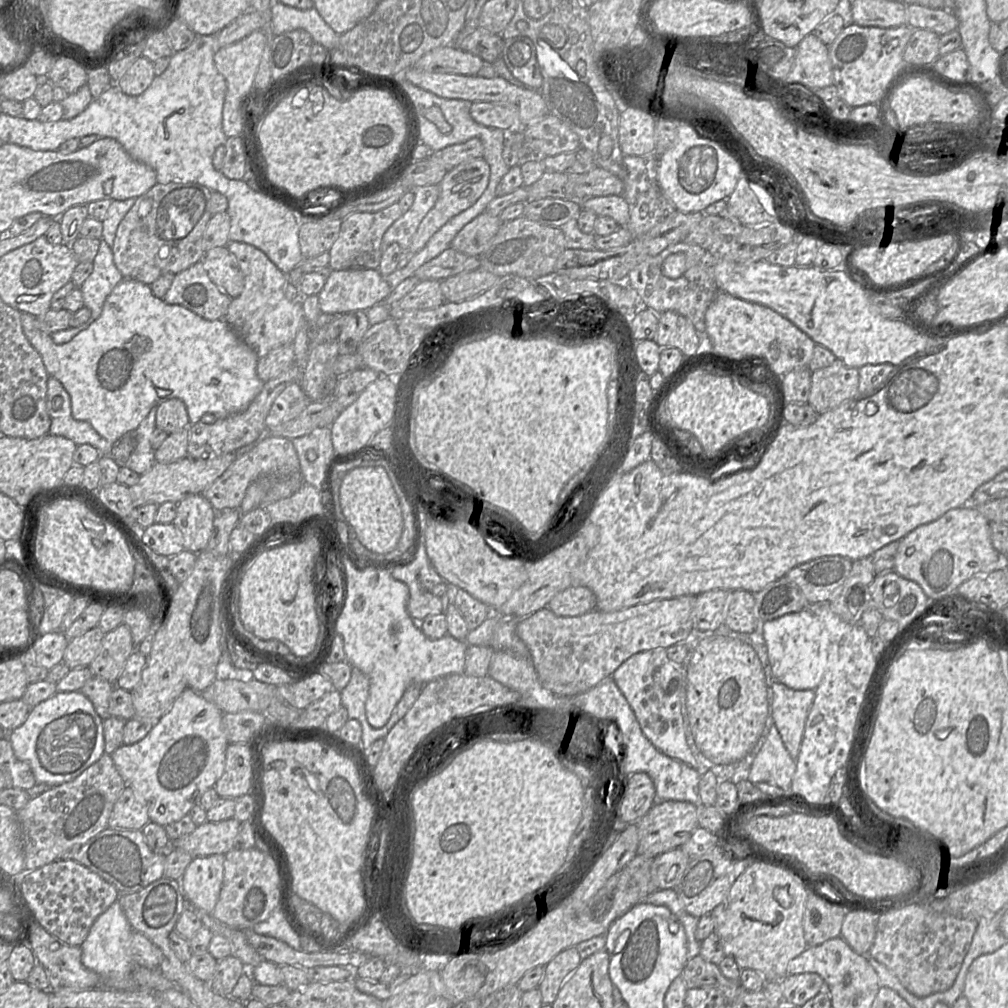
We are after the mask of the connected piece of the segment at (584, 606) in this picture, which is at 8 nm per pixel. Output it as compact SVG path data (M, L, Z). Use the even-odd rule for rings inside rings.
M571 586L555 595L547 608L558 616L579 616L596 609L596 597L585 586Z

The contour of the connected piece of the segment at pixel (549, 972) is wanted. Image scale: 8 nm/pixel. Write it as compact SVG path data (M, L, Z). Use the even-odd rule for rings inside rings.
M575 946L558 953L545 965L545 975L538 988L543 1004L552 1004L557 998L562 984L575 972L582 961Z

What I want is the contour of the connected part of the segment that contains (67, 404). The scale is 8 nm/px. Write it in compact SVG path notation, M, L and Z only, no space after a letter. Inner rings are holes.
M49 376L47 380L46 409L51 419L49 434L66 437L77 446L90 444L101 455L110 455L114 443L102 438L90 423L73 418L70 396L61 382L53 376Z

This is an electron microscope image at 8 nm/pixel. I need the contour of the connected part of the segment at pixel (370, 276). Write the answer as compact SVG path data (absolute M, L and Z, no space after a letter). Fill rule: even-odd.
M378 269L333 270L318 294L322 313L366 311L383 303L392 288Z

